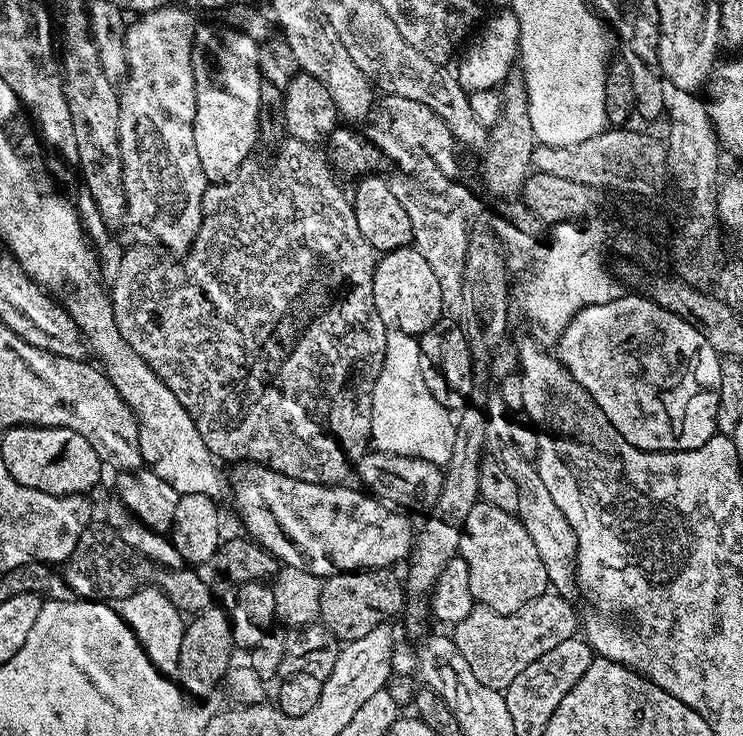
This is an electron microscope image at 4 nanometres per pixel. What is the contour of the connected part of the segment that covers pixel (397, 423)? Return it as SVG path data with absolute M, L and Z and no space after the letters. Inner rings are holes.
M389 331L386 358L372 382L371 443L384 453L411 456L444 466L454 449L455 430L453 413L442 407L438 398L426 390L426 382L422 382L419 339Z

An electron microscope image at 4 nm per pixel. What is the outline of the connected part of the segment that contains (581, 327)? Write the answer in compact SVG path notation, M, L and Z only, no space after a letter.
M621 294L614 302L602 302L598 306L586 306L578 310L578 314L574 314L574 318L566 326L566 330L560 333L558 343L558 355L566 370L584 387L586 394L590 394L590 398L598 402L602 414L606 414L614 430L618 430L618 434L622 434L622 438L626 438L626 442L630 442L634 447L647 452L685 452L702 446L711 436L717 435L716 419L722 386L722 357L714 350L714 346L710 346L710 342L706 342L706 338L702 338L702 334L698 334L698 330L694 330L694 326L690 326L690 322L678 318L678 314L670 314L670 310L658 306L647 295Z

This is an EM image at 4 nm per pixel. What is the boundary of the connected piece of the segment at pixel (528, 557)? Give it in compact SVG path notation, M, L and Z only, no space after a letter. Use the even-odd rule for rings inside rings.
M479 502L466 516L461 530L459 555L470 570L470 592L475 603L484 604L498 614L514 614L534 598L549 591L546 568L534 541L515 514Z

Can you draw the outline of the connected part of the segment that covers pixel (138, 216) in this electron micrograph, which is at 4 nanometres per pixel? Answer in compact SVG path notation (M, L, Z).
M169 6L157 8L155 12L145 12L139 18L133 19L126 34L128 79L124 81L120 92L118 126L122 150L122 178L128 211L126 224L127 227L132 227L131 239L135 243L159 246L168 254L184 254L192 247L202 226L204 192L210 183L202 170L202 162L198 162L198 146L194 146L196 82L192 47L196 44L197 31L198 24L192 21L190 13Z

